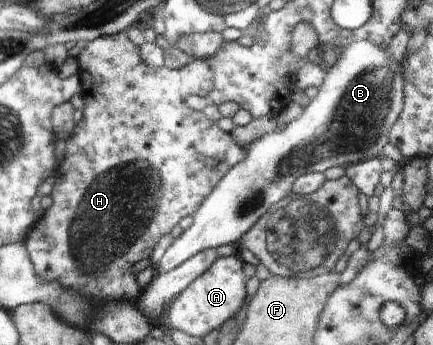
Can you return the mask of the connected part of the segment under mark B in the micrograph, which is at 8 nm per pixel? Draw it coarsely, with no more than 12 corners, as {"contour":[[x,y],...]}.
{"contour":[[340,50],[318,94],[250,142],[155,264],[240,240],[307,172],[382,157],[399,62]]}

